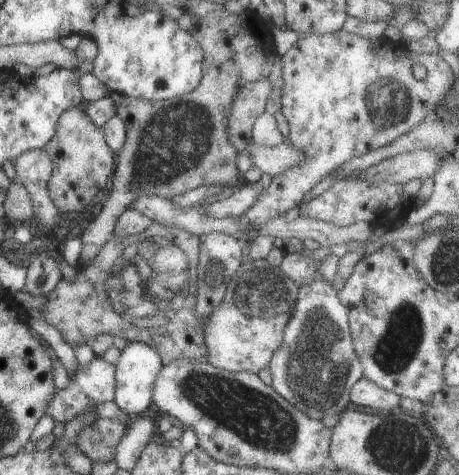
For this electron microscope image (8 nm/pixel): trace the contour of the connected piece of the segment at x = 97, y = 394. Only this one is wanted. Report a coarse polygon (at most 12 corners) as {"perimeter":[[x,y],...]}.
{"perimeter":[[94,355],[76,363],[45,407],[54,423],[95,414],[112,401],[115,366]]}

